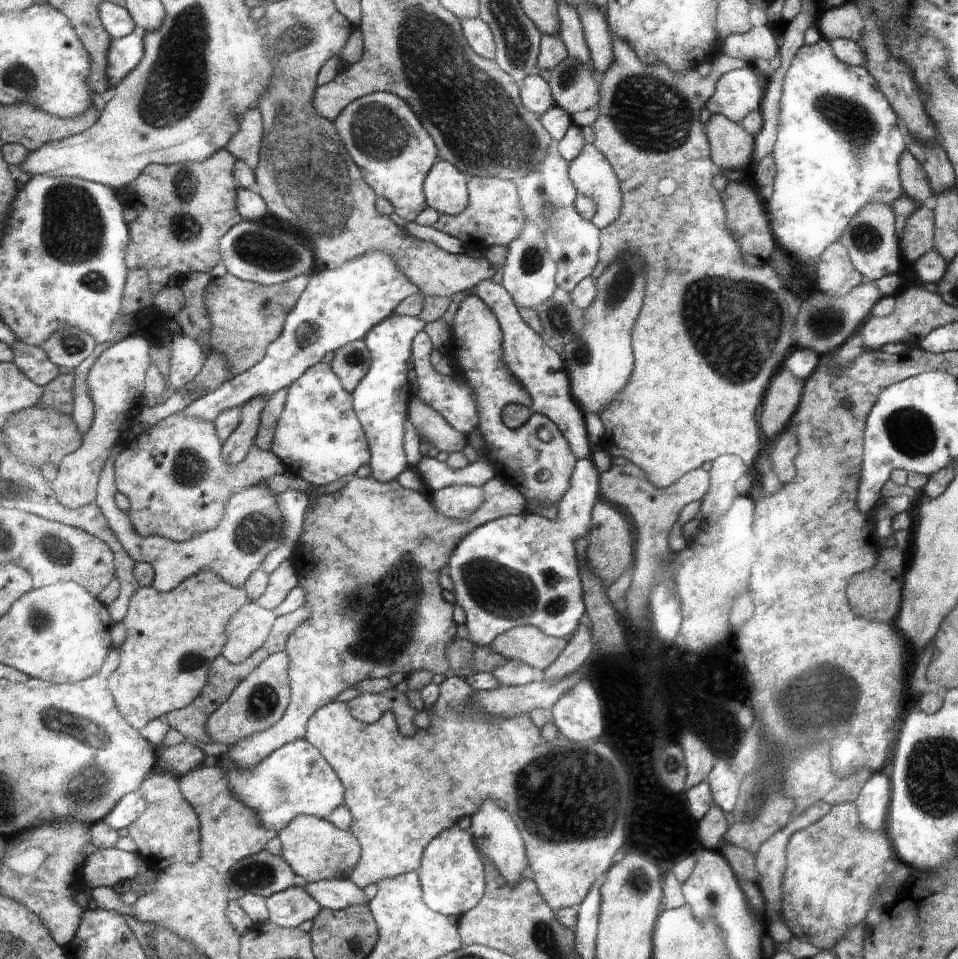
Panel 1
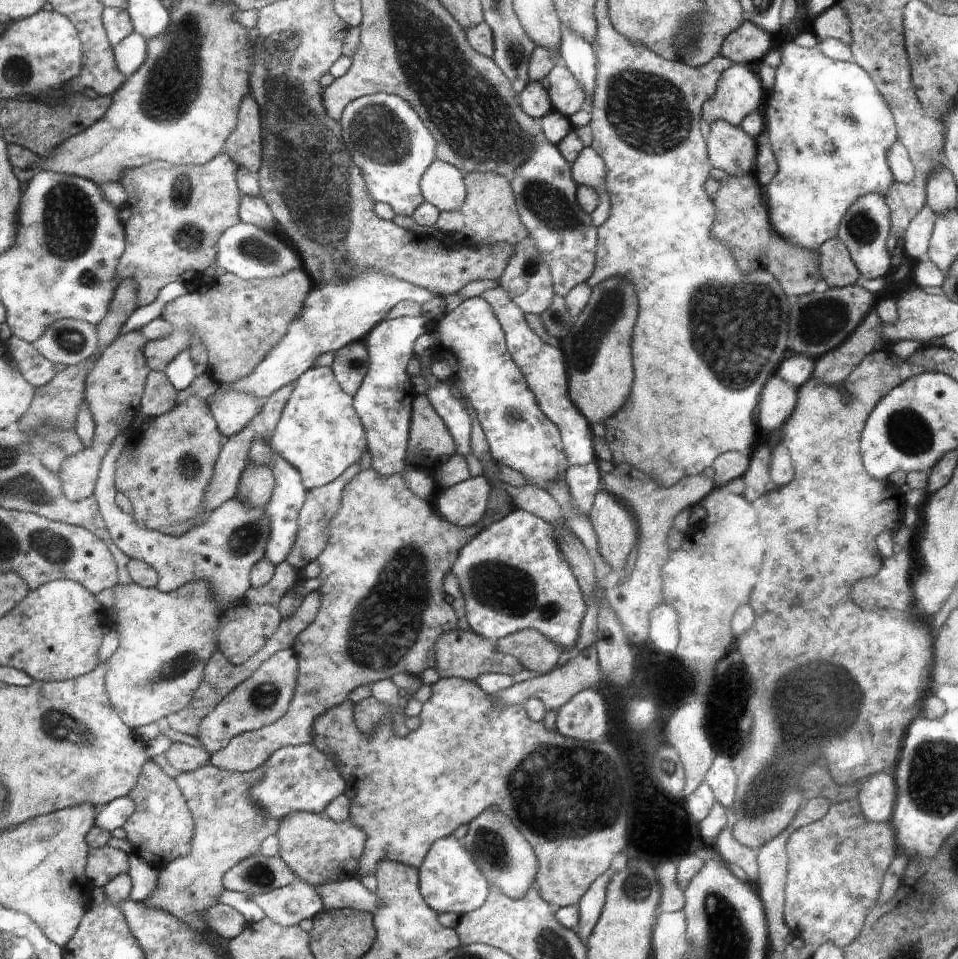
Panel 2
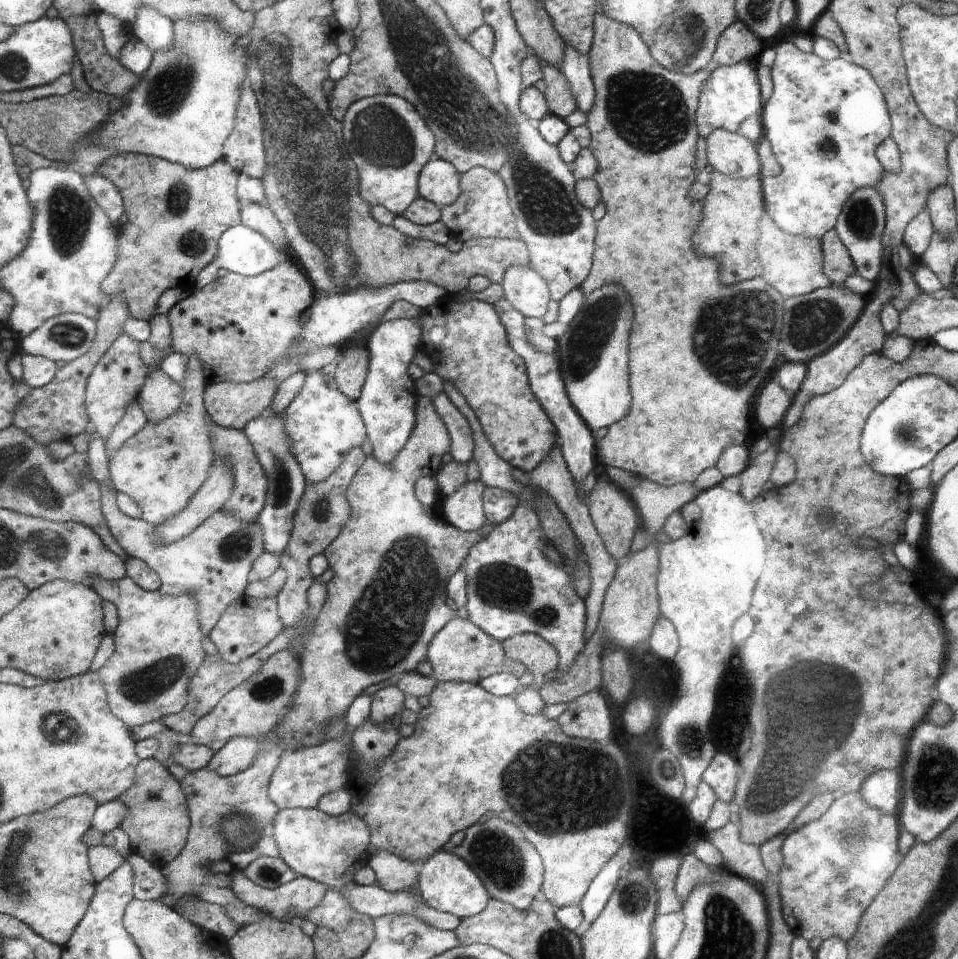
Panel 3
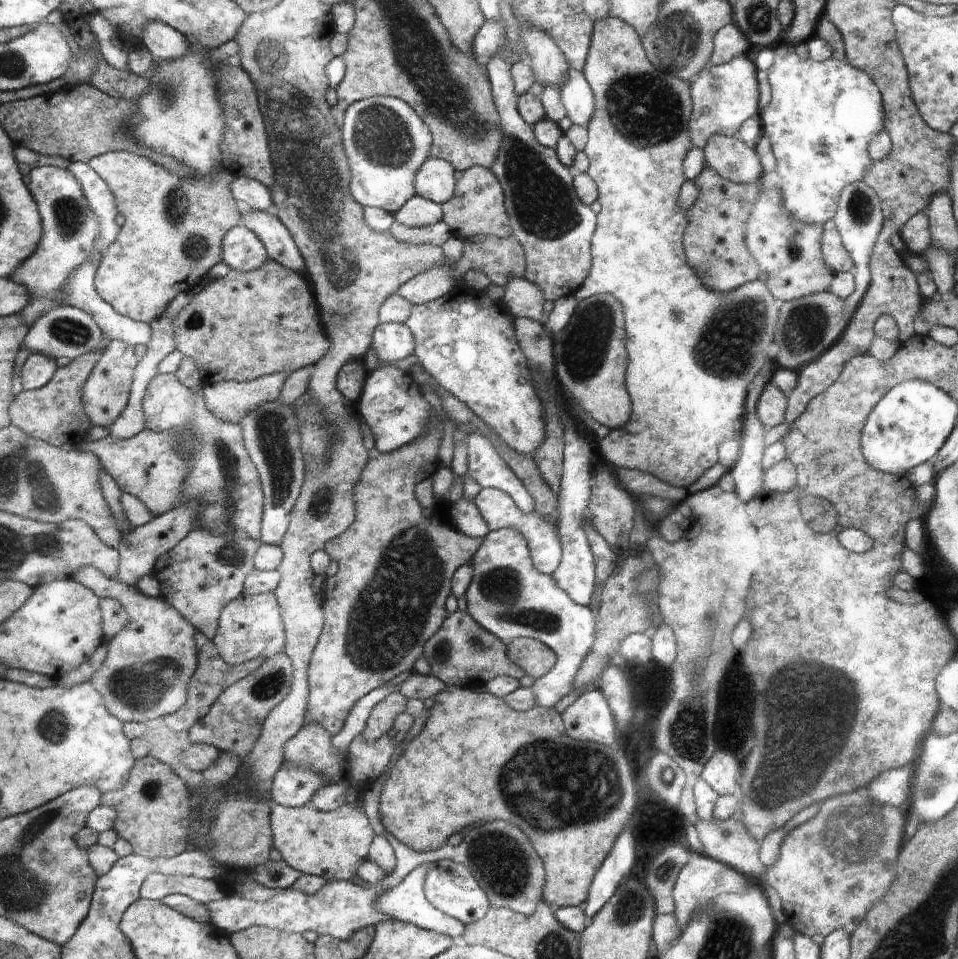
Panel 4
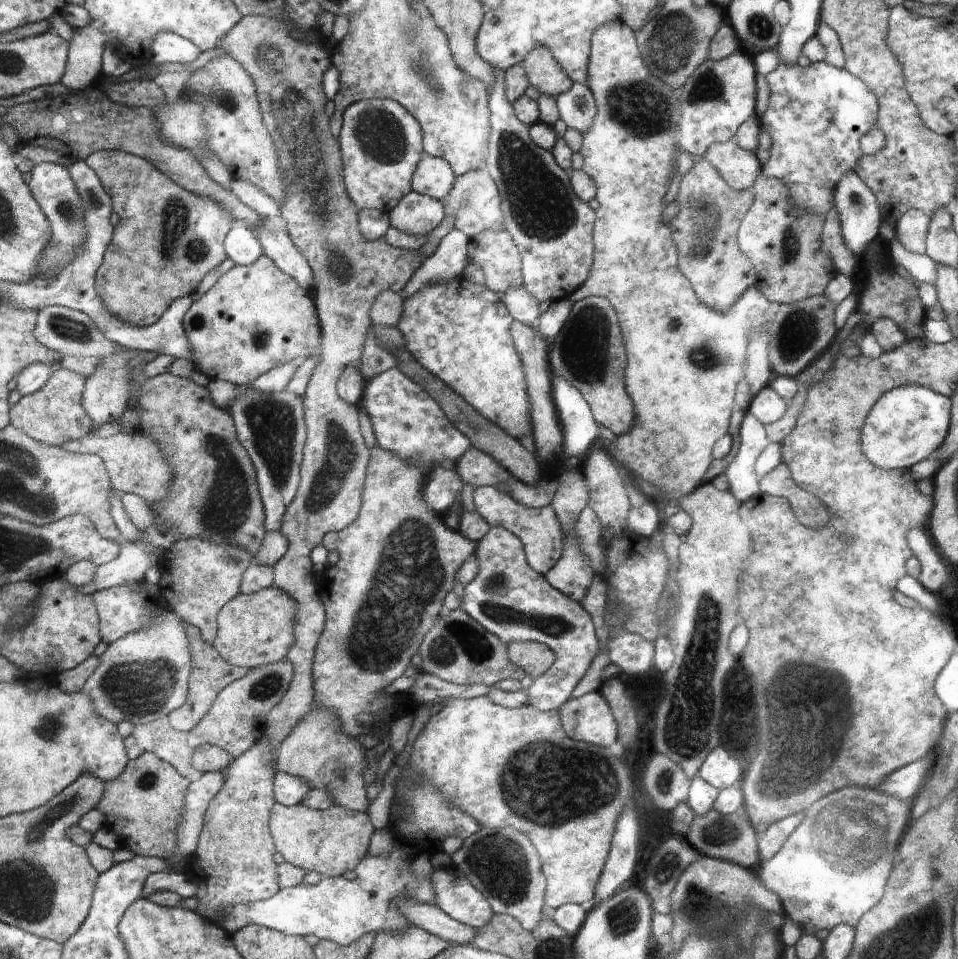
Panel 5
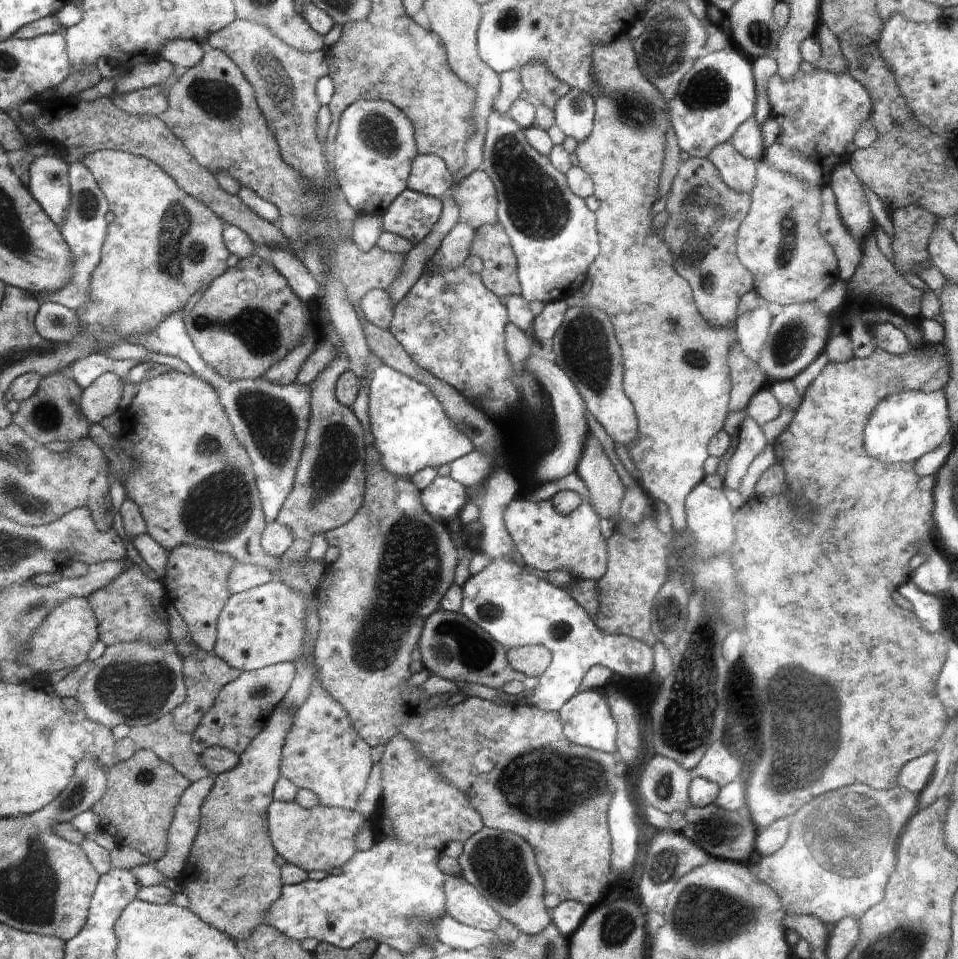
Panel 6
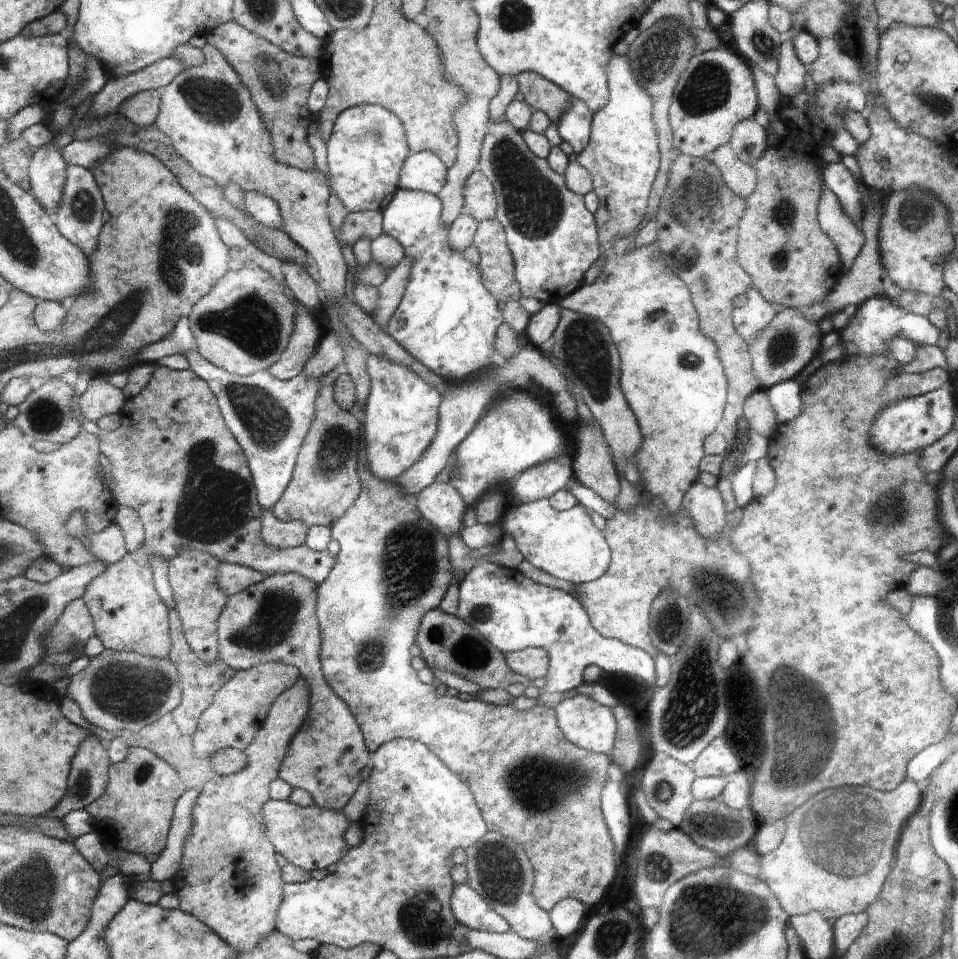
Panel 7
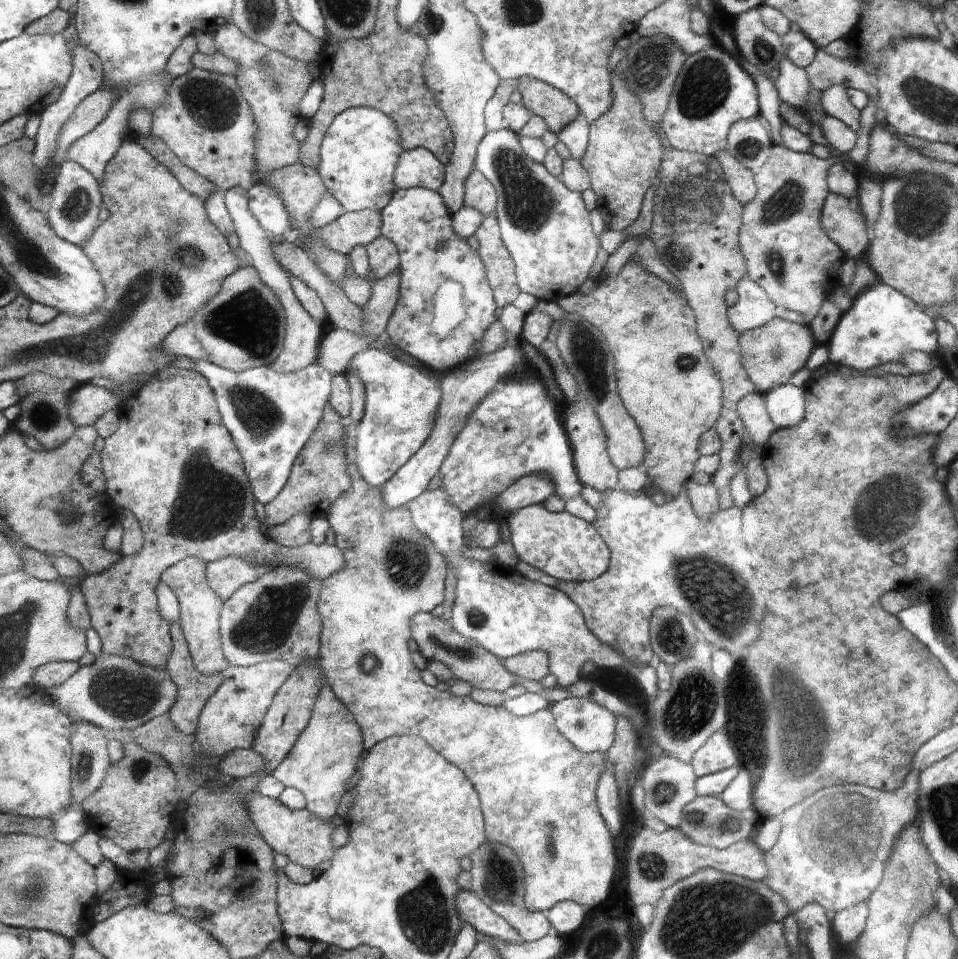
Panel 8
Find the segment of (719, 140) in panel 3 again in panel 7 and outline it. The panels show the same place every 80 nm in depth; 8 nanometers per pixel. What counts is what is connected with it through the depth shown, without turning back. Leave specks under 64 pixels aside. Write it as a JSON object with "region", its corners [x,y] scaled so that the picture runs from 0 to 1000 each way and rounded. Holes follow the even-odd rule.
{"region":[[[761,149],[736,163],[752,176],[757,191],[770,205],[779,206],[790,196],[790,178],[784,171],[772,167]]]}

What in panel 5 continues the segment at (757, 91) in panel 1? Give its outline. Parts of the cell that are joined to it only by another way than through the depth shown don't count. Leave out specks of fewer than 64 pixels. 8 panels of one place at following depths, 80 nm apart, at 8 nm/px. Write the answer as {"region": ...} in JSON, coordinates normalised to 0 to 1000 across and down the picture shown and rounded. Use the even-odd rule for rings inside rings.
{"region":[[[764,55],[753,64],[739,60],[721,81],[709,94],[709,105],[711,106],[711,153],[713,157],[719,158],[727,166],[733,165],[744,149],[758,148],[766,145],[769,137],[778,125],[785,123],[787,111],[789,111],[789,73],[787,67],[775,58],[775,55]]]}

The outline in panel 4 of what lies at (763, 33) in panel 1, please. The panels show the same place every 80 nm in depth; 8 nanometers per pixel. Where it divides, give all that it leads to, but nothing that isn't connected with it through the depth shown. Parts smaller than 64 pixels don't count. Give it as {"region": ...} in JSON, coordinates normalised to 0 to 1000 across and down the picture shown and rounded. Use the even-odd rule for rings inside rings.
{"region":[[[764,23],[748,32],[740,65],[744,68],[753,68],[762,65],[768,58],[780,55],[786,55],[786,52],[776,33]]]}

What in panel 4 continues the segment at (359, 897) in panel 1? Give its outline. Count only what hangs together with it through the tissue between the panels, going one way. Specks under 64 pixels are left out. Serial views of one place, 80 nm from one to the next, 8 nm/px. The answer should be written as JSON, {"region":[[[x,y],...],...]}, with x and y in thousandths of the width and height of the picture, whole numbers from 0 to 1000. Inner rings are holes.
{"region":[[[438,900],[433,906],[430,906],[426,912],[411,926],[406,929],[401,929],[398,936],[394,938],[394,947],[397,951],[408,955],[423,962],[436,965],[438,968],[448,969],[451,972],[469,976],[473,979],[475,976],[482,976],[485,971],[485,964],[459,951],[453,947],[444,936],[442,929],[443,917],[446,912],[446,901]]]}

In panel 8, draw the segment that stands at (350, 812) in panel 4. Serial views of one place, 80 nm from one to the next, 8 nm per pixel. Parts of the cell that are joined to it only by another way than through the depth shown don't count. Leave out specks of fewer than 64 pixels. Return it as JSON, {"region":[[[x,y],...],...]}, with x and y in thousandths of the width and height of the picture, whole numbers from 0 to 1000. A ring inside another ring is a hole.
{"region":[[[260,826],[259,829],[254,829],[253,834],[258,838],[267,863],[292,893],[325,908],[330,906],[334,899],[348,895],[352,887],[348,881],[348,868],[352,860],[347,854],[334,855],[334,852],[322,844],[301,843],[293,838],[292,834],[277,831],[272,827]]]}

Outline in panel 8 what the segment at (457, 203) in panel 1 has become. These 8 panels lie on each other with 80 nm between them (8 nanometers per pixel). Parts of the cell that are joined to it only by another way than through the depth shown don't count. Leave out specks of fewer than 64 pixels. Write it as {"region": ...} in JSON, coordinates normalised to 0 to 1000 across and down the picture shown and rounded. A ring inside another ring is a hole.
{"region":[[[436,153],[420,160],[413,177],[415,197],[441,195],[457,201],[463,190],[465,172],[451,157]]]}

